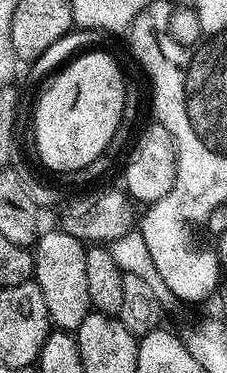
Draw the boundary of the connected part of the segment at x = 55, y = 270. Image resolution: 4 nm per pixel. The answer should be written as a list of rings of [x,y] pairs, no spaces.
[[[54,228],[39,233],[38,241],[32,247],[34,256],[33,281],[44,292],[44,304],[48,304],[48,316],[57,329],[76,332],[84,324],[84,316],[92,313],[88,296],[88,279],[84,269],[86,246],[76,236]]]

